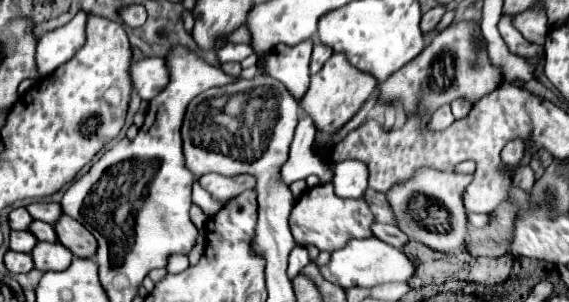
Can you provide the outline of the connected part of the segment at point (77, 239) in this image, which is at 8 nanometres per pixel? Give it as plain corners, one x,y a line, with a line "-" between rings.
62,216
56,224
56,234
58,242
62,242
74,256
78,258
94,258
96,256
96,238
74,218

